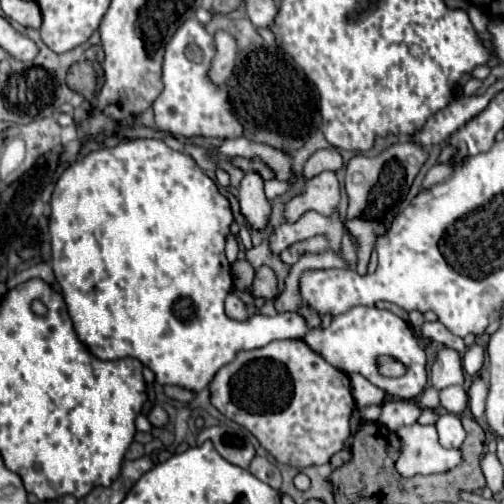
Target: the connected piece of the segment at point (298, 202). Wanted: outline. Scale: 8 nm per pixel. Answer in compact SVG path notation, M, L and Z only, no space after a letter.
M323 171L313 179L309 179L309 183L305 185L305 193L291 199L291 203L285 209L285 217L291 223L297 221L309 209L329 217L339 209L339 201L341 201L341 189L335 173Z

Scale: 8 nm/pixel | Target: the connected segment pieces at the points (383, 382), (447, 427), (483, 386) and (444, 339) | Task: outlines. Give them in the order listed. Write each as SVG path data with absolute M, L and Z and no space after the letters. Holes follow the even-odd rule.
M351 307L349 311L333 317L329 327L317 327L303 337L303 341L317 353L321 355L329 365L335 369L351 375L359 373L379 389L383 389L389 397L397 397L403 401L413 401L417 399L425 387L427 387L427 355L423 347L419 345L419 337L411 329L407 321L397 317L395 313L387 309L377 309L377 307ZM379 357L393 357L395 361L405 365L405 373L401 377L385 377L377 369Z
M441 413L435 425L437 425L439 441L443 447L461 447L467 433L461 425L461 419L455 413Z
M485 373L473 377L471 387L467 389L467 397L469 397L469 411L473 413L473 417L475 419L483 417L485 399L487 399L487 375Z
M435 321L435 323L423 323L423 327L421 327L421 335L425 337L425 339L429 339L429 341L435 341L435 343L439 343L439 345L445 345L445 347L451 347L451 349L455 349L455 351L459 351L459 353L465 353L465 343L463 343L463 339L461 337L455 337L451 331L447 330L446 327L443 327L439 321Z

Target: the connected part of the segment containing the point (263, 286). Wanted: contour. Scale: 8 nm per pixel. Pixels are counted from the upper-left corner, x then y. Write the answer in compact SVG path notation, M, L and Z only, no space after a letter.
M263 265L255 271L255 281L253 281L253 291L259 293L265 299L275 299L277 297L277 275L271 267Z

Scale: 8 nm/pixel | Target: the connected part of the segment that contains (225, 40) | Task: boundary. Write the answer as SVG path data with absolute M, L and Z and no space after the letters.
M227 31L215 33L215 45L217 45L217 55L213 59L211 79L215 83L223 83L233 73L233 65L237 59L239 45L237 45L237 39Z

